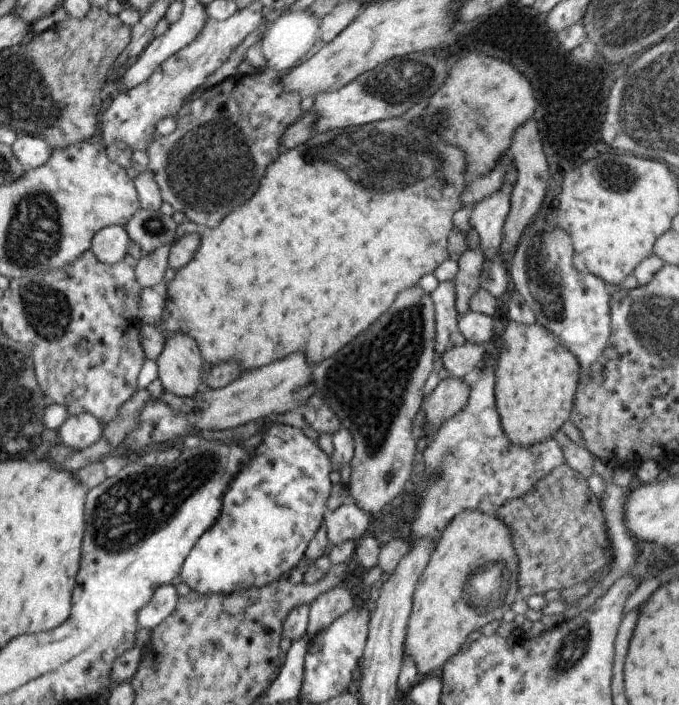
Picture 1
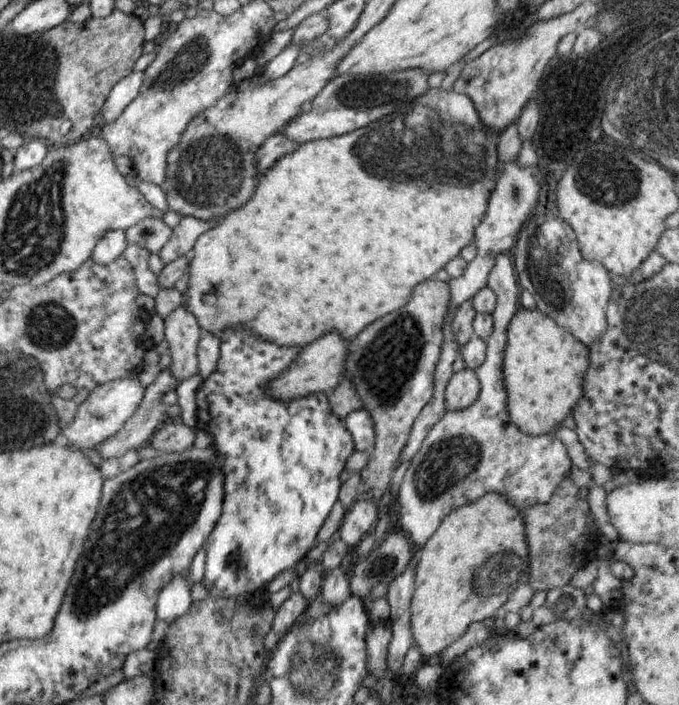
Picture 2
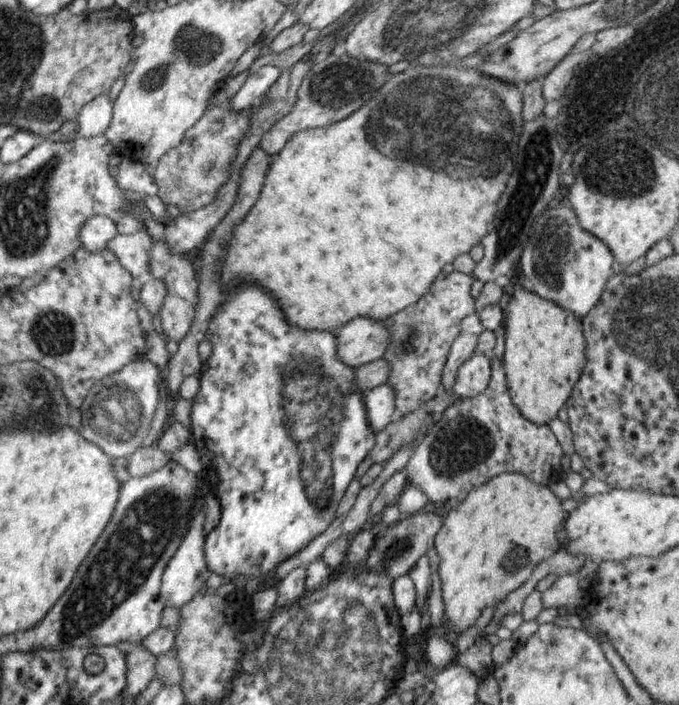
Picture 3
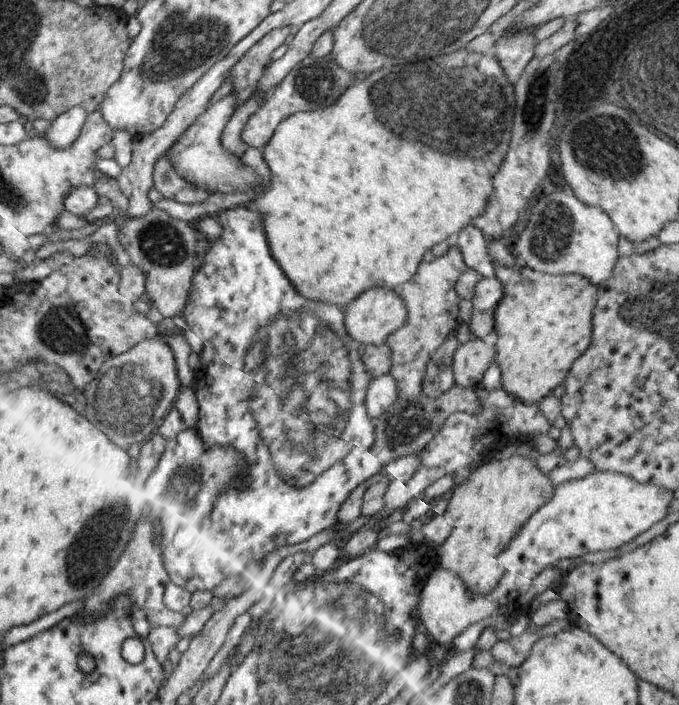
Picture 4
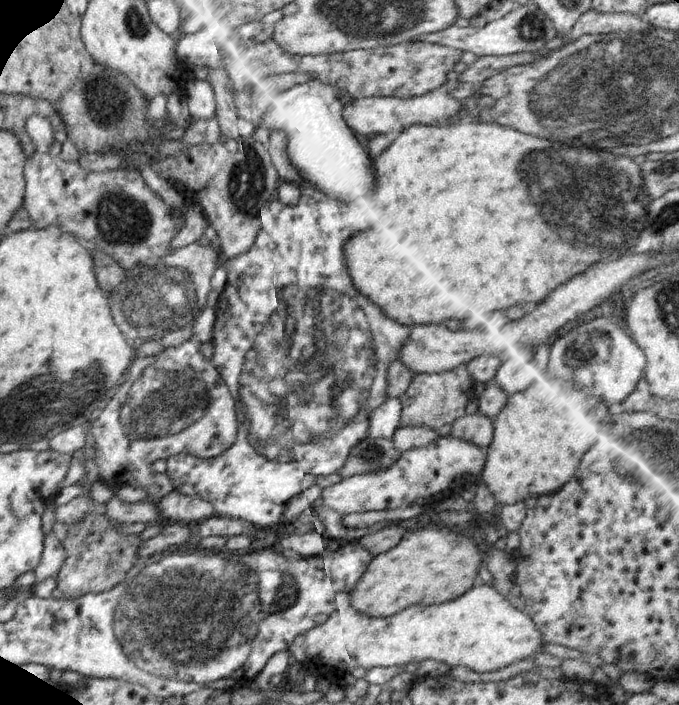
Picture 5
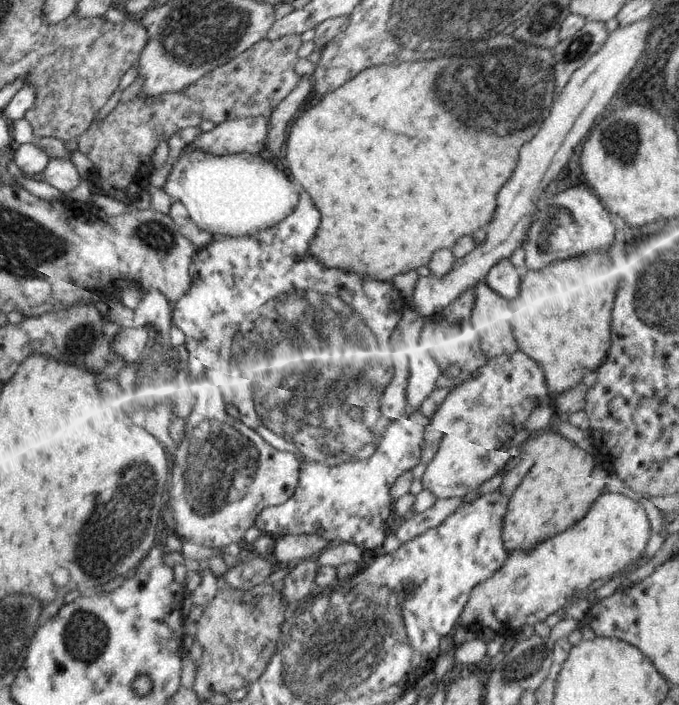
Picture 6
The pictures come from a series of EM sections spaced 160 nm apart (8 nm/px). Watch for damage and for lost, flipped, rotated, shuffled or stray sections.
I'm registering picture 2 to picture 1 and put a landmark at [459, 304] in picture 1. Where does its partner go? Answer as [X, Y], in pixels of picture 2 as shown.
[463, 306]

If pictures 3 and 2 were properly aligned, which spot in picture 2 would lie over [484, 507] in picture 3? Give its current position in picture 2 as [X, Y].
[479, 516]

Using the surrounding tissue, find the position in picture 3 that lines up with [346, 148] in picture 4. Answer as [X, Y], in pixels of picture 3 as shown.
[363, 158]

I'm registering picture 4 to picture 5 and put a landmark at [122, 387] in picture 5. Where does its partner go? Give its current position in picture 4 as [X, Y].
[151, 487]

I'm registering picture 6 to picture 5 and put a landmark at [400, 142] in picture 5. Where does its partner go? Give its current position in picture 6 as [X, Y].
[287, 145]

